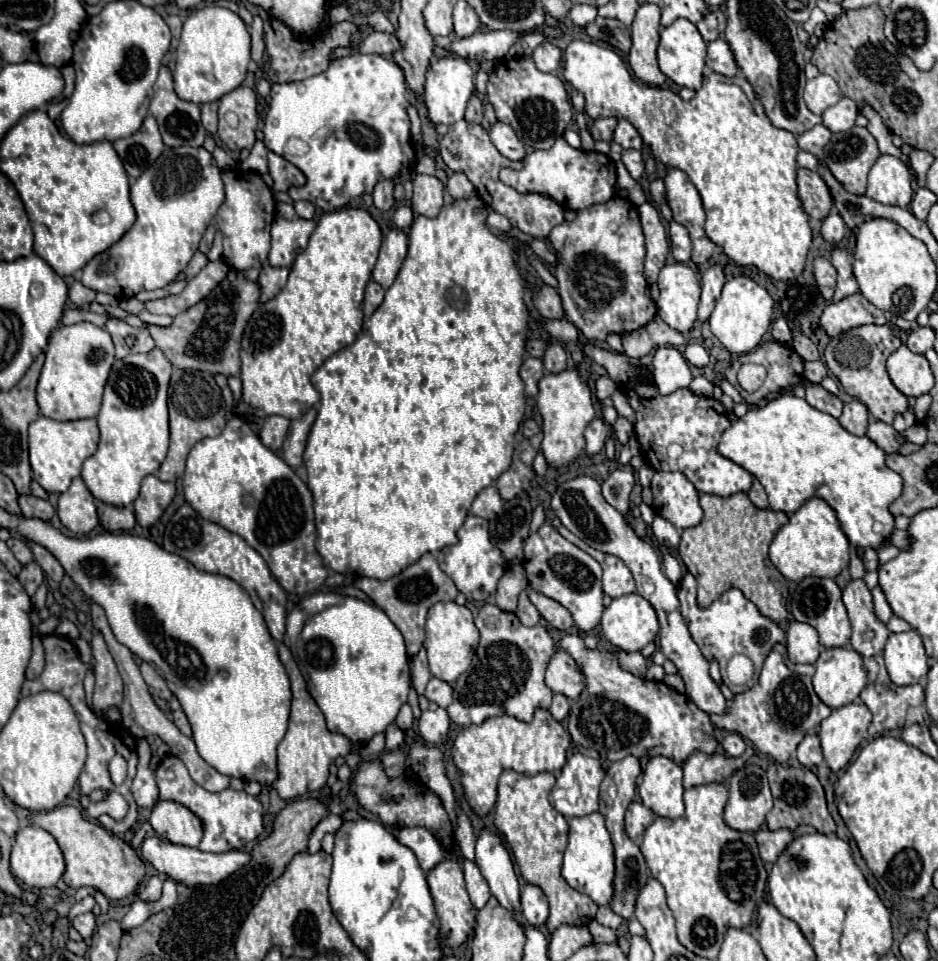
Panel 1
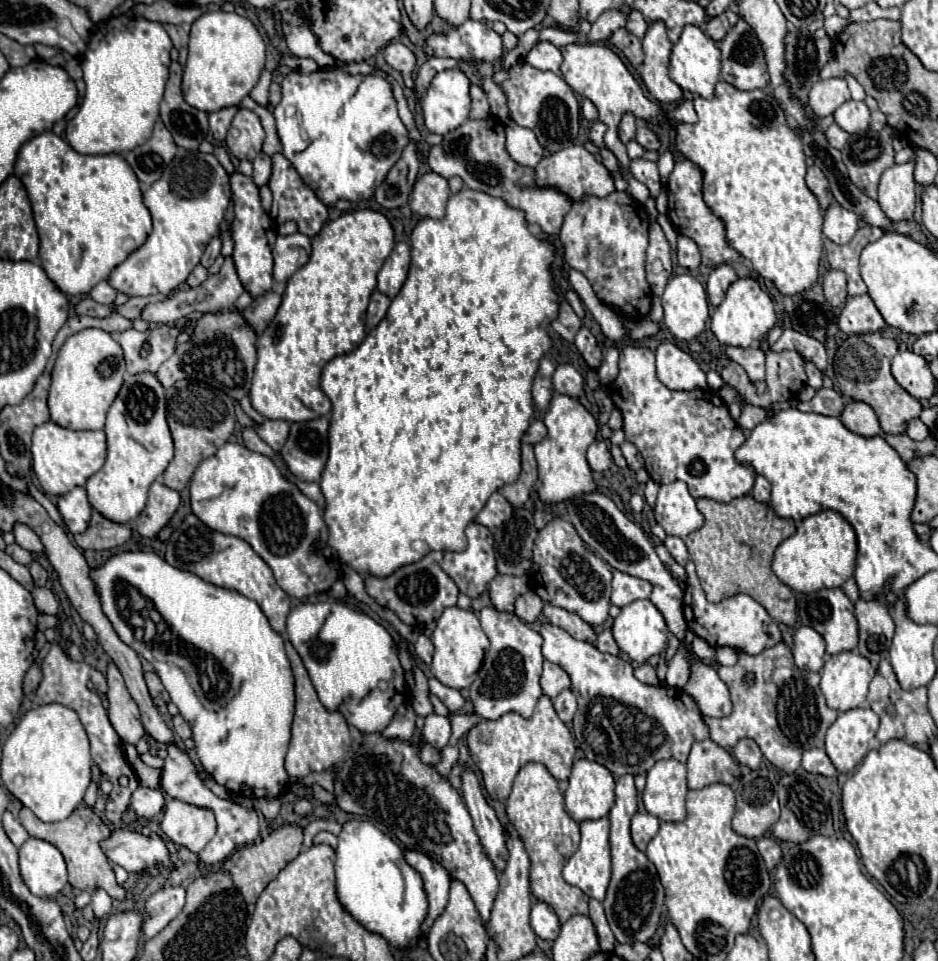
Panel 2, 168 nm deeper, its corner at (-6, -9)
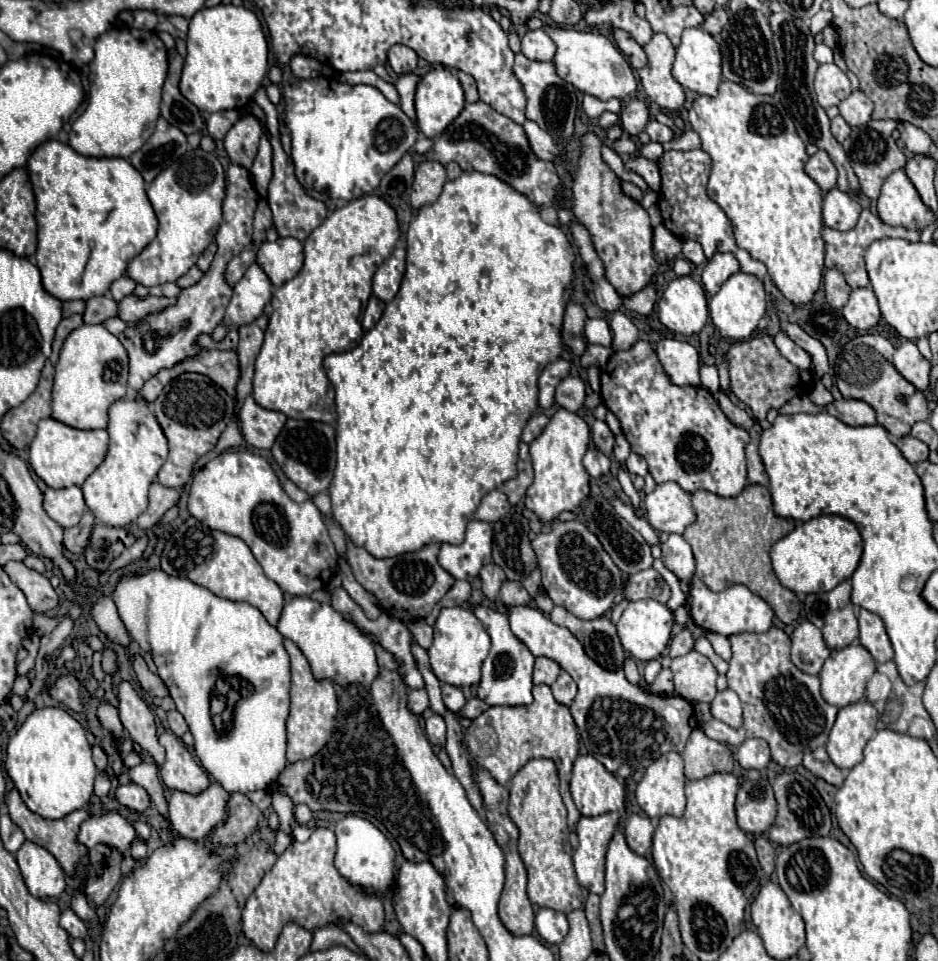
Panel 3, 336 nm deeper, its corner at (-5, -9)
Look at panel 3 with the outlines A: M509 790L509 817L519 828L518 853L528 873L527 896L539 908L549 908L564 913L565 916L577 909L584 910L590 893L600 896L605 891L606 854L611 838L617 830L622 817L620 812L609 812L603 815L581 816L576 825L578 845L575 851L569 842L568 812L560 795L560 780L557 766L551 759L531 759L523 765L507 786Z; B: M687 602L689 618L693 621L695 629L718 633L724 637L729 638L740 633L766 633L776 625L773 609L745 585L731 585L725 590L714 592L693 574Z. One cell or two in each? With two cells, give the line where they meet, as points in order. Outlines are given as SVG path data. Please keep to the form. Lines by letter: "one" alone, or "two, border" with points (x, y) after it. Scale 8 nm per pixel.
A: two, border (574, 851), (571, 854), (574, 876), (590, 892)
B: one

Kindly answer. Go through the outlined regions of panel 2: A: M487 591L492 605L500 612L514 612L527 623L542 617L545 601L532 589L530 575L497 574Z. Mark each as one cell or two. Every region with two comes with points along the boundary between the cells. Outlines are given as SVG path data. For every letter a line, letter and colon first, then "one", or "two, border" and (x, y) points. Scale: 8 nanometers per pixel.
A: two, border (531, 589), (528, 589), (515, 599), (513, 611)

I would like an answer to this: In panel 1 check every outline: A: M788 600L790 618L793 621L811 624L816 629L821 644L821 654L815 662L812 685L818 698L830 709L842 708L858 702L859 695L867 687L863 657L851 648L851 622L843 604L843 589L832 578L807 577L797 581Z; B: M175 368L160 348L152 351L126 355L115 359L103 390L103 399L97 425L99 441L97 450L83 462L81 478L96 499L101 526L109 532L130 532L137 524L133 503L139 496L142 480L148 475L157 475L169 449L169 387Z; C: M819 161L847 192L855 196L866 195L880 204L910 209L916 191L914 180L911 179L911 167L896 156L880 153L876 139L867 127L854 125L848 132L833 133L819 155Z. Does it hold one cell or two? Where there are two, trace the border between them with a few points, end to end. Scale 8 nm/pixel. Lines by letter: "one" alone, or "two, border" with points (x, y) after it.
A: two, border (850, 645), (836, 646), (822, 648)
B: two, border (96, 500), (101, 500), (111, 505), (131, 506)
C: two, border (880, 153), (867, 173), (866, 194)

